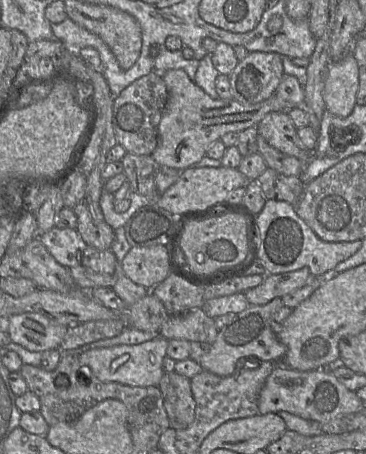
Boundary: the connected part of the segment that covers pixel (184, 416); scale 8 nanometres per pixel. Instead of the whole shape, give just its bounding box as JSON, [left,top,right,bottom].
[158,371,196,430]

